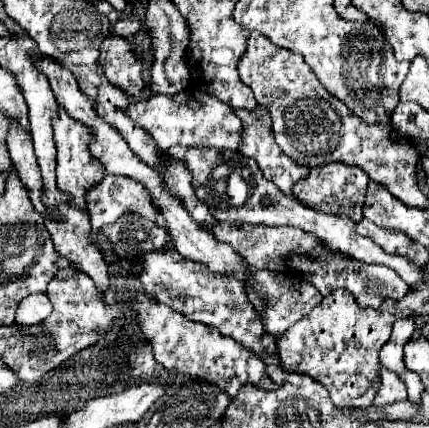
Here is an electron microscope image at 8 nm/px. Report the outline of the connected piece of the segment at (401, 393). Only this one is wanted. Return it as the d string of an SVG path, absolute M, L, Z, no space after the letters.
M380 368L380 378L382 378L382 386L376 394L374 404L390 404L390 402L406 400L406 386L398 378L398 374L394 374L386 368Z

